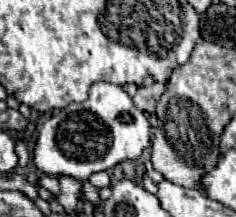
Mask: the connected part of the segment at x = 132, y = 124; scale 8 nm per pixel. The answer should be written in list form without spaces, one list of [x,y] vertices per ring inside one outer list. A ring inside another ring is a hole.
[[[96,82],[86,102],[68,104],[44,122],[34,148],[34,164],[52,176],[88,180],[90,174],[110,170],[124,160],[136,160],[150,144],[148,118],[132,104],[132,98],[114,84]]]

